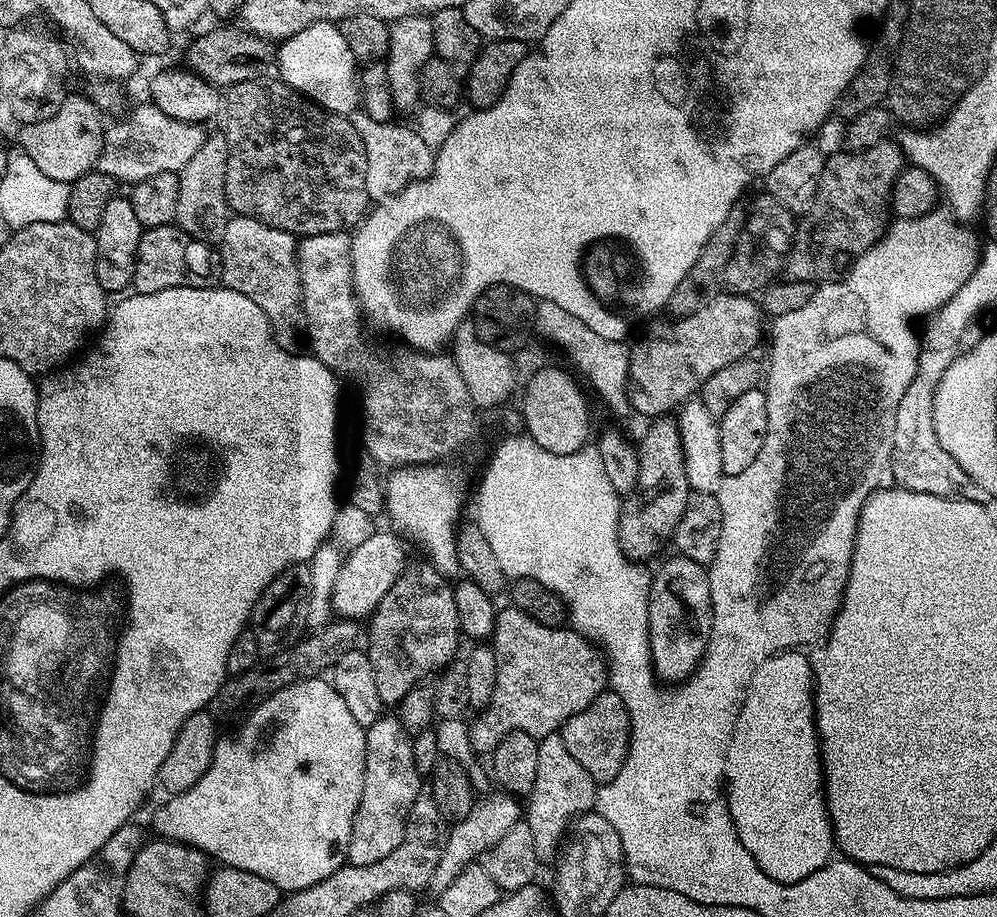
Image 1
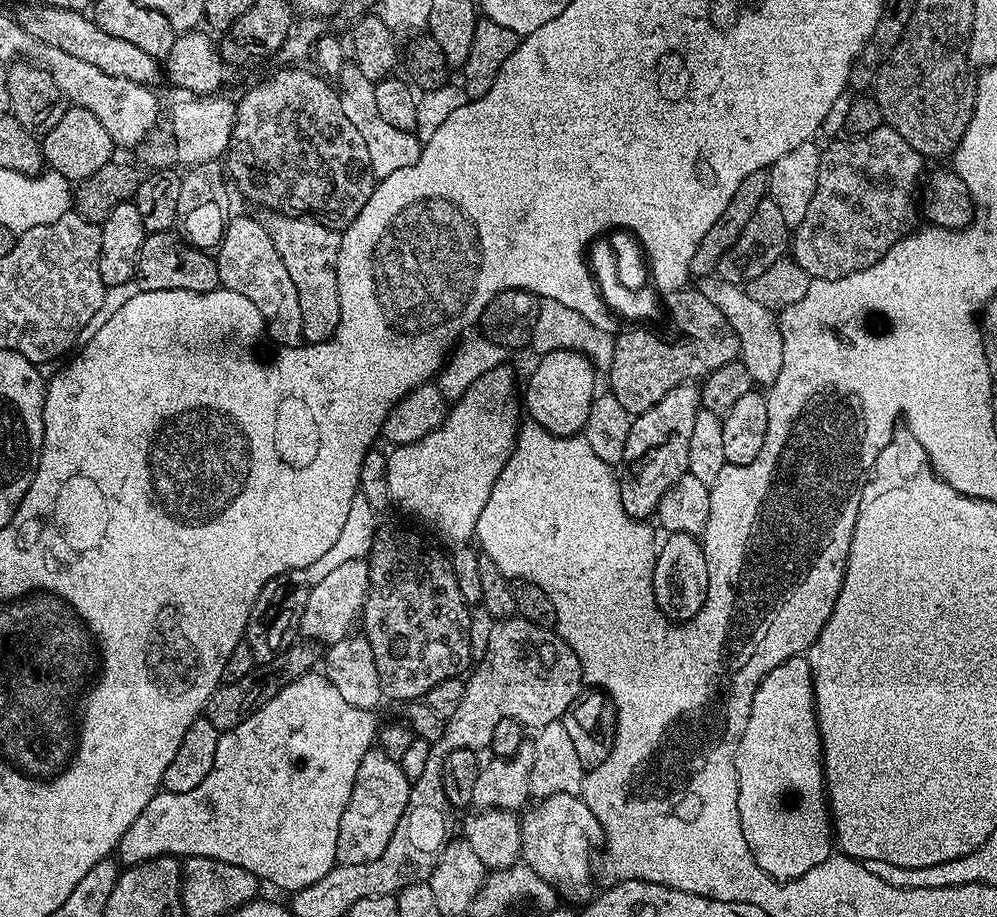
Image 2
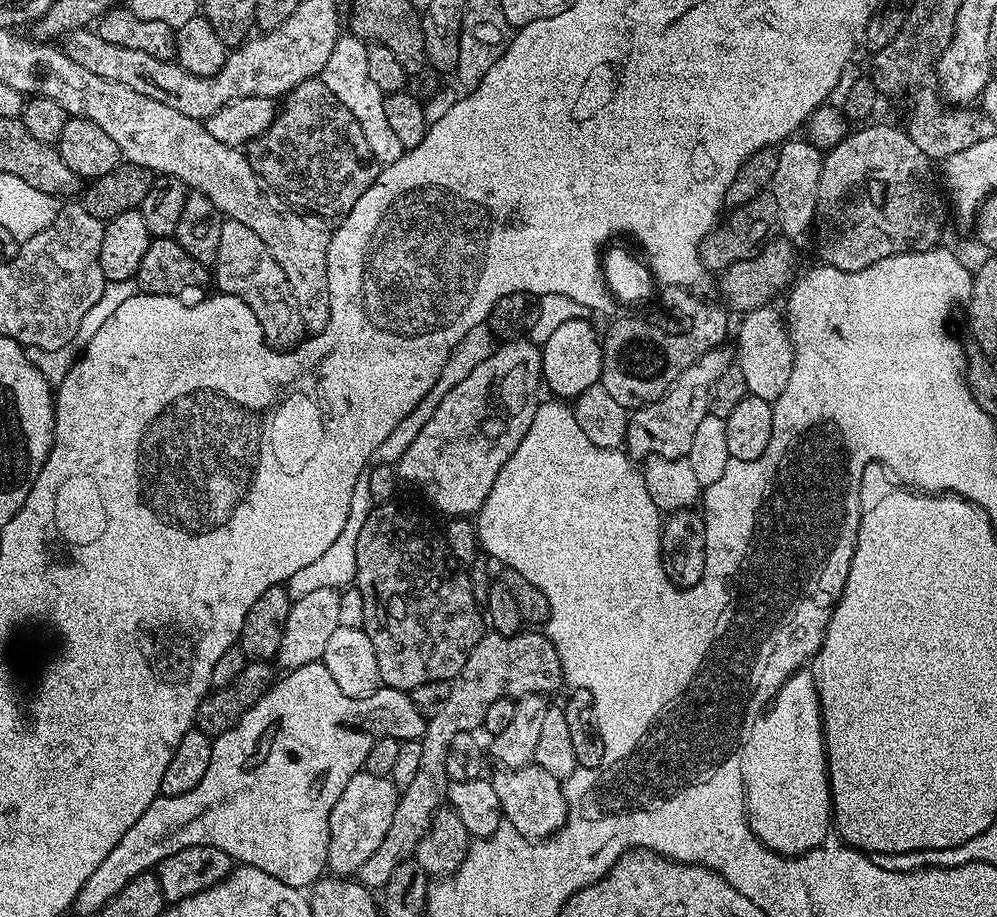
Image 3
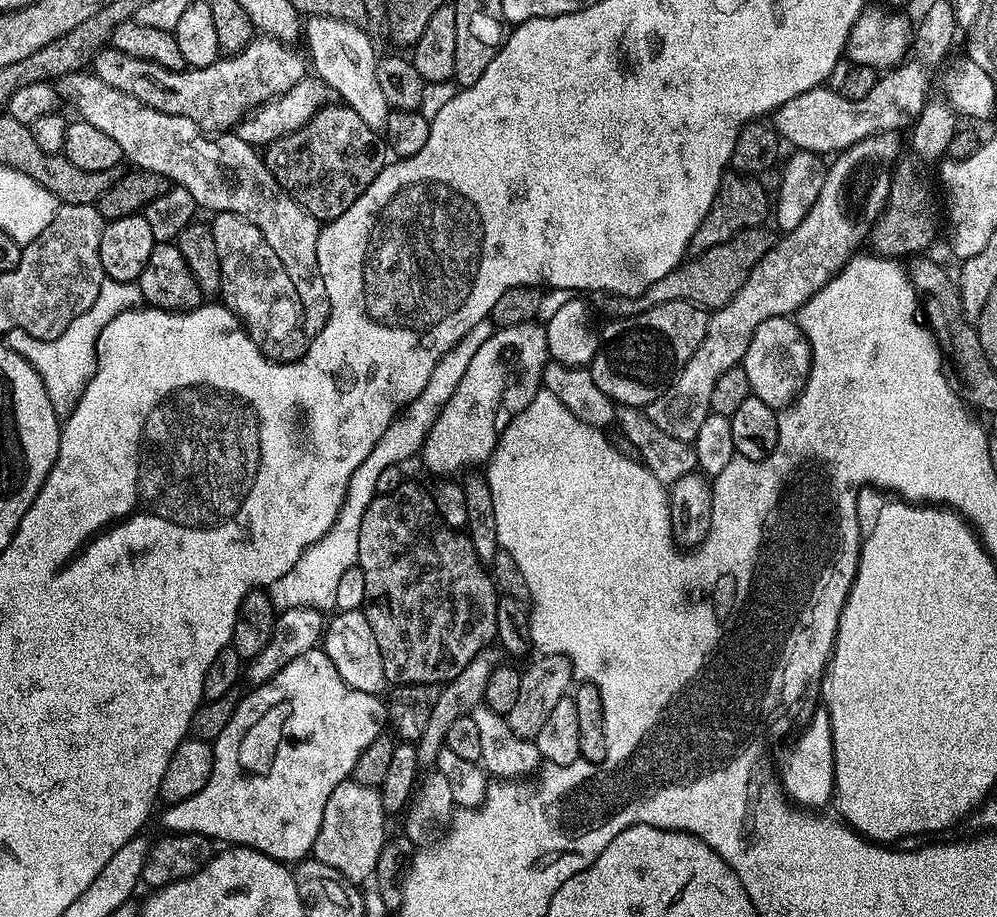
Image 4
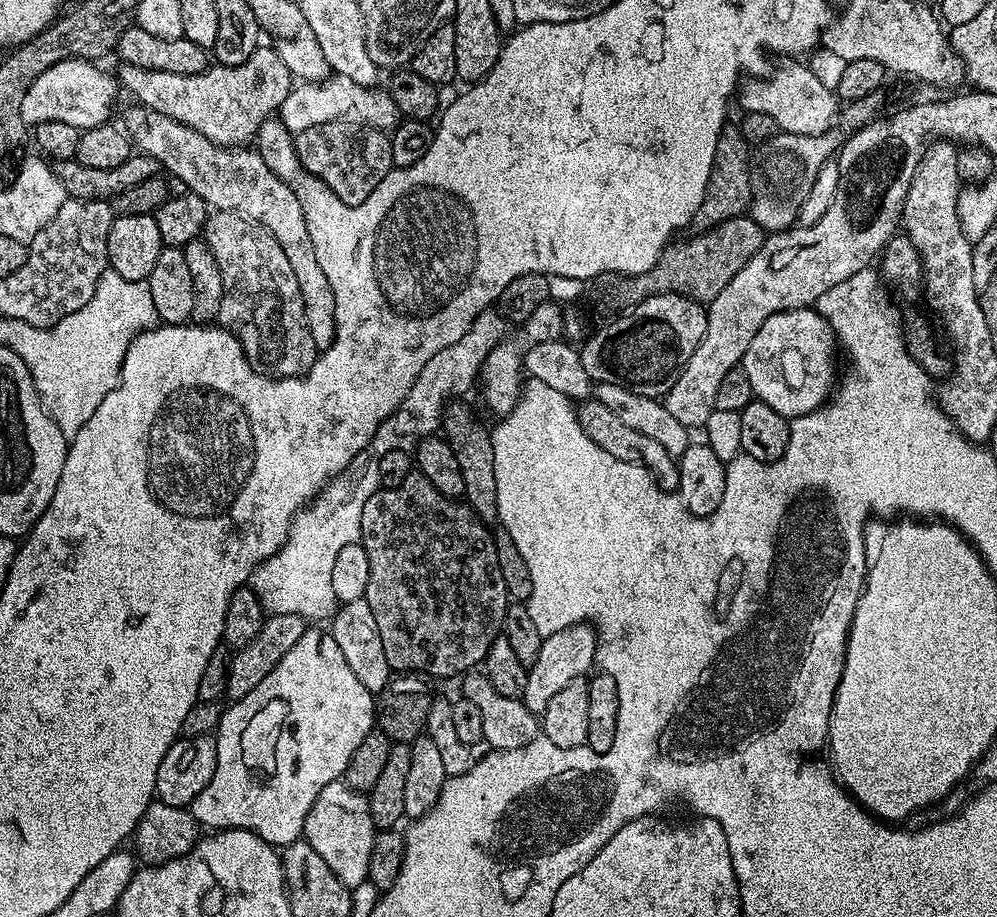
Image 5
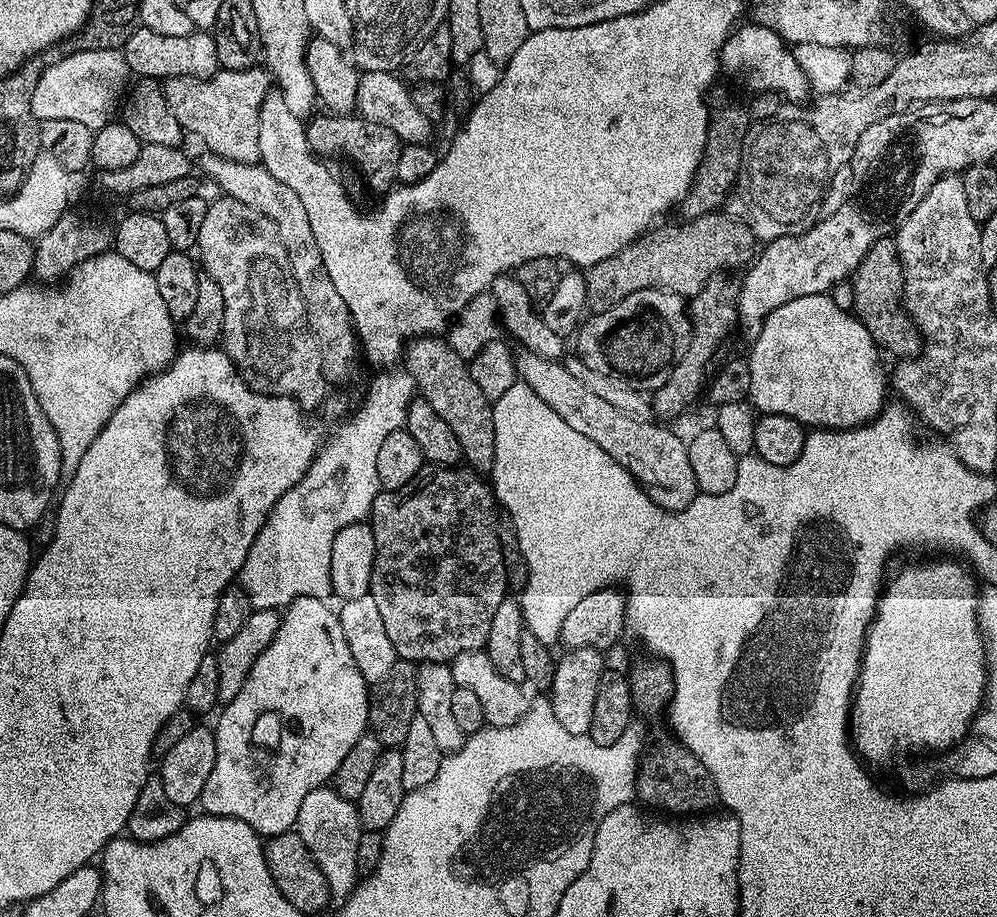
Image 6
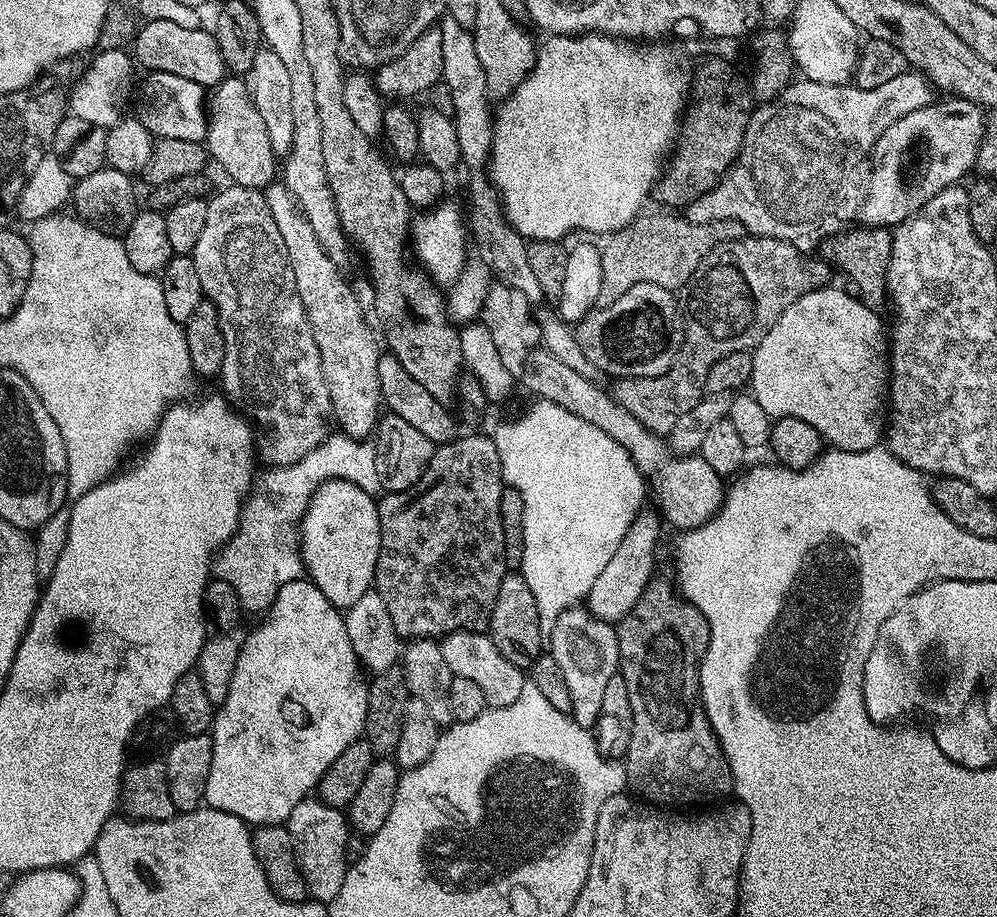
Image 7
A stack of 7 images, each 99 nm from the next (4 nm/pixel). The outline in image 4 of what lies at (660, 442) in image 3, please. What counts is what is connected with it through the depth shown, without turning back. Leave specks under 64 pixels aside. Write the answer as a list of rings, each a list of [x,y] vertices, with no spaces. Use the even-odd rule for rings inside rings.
[[[895,132],[874,133],[865,140],[850,145],[833,159],[836,160],[833,164],[831,161],[827,165],[828,173],[826,182],[822,184],[822,194],[818,194],[818,202],[810,206],[810,214],[806,214],[806,218],[802,218],[802,222],[798,222],[794,230],[783,233],[773,243],[770,251],[758,261],[738,294],[726,306],[711,313],[708,333],[698,346],[698,350],[694,350],[692,357],[684,363],[684,367],[680,369],[663,396],[647,405],[646,411],[650,422],[654,422],[658,430],[670,434],[670,438],[692,442],[701,429],[702,422],[706,421],[708,414],[712,412],[711,395],[714,394],[714,384],[718,382],[718,378],[722,378],[722,374],[726,374],[726,370],[737,367],[743,361],[758,326],[770,318],[791,317],[799,313],[802,305],[810,297],[818,294],[822,286],[832,283],[832,279],[848,266],[848,261],[859,253],[856,251],[863,244],[865,247],[866,241],[872,235],[872,227],[876,225],[888,204],[894,169],[902,156],[899,138]]]

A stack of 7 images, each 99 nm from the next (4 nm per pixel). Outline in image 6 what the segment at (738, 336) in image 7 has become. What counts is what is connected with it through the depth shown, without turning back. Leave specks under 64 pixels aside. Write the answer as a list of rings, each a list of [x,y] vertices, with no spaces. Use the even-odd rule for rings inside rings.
[[[701,294],[691,301],[692,341],[690,346],[686,350],[686,354],[682,354],[678,366],[674,366],[670,378],[666,378],[663,386],[653,391],[653,411],[658,416],[660,414],[666,418],[674,418],[680,415],[697,398],[699,392],[701,395],[706,384],[706,377],[710,372],[708,363],[711,362],[712,355],[716,352],[716,347],[719,346],[720,340],[727,338],[728,331],[732,327],[737,327],[738,316],[733,305],[731,303],[720,304],[718,297],[708,295]]]

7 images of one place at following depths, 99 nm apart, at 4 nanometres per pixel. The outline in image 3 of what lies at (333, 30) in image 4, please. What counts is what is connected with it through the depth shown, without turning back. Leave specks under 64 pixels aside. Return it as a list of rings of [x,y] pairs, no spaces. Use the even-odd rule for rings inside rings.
[[[342,34],[330,53],[330,58],[326,61],[326,66],[322,73],[322,79],[326,86],[330,86],[330,94],[354,114],[354,119],[358,121],[358,126],[362,126],[362,134],[369,144],[370,150],[374,150],[374,158],[377,164],[383,166],[398,162],[402,158],[405,148],[402,142],[398,142],[398,137],[390,130],[390,125],[386,119],[386,106],[384,105],[385,93],[374,86],[374,81],[370,79],[369,69],[366,63],[366,54],[369,45],[365,41],[359,40],[357,36]]]

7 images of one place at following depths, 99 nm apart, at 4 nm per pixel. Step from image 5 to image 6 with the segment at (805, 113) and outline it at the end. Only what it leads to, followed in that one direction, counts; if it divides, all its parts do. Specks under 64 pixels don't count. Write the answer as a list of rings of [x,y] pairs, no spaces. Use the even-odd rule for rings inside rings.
[[[749,22],[733,29],[723,44],[720,60],[723,71],[744,82],[752,92],[775,92],[791,103],[801,103],[811,93],[809,80],[798,66],[793,51],[777,32],[764,25]]]

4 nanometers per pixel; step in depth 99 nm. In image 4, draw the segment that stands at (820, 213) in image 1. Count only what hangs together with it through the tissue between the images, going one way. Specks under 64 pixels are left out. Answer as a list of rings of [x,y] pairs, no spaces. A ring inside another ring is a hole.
[[[907,158],[901,159],[892,178],[888,204],[876,225],[872,227],[871,251],[885,258],[911,258],[927,253],[928,247],[936,240],[936,231],[939,228],[942,228],[941,205],[936,205],[927,182],[916,173],[915,166]]]

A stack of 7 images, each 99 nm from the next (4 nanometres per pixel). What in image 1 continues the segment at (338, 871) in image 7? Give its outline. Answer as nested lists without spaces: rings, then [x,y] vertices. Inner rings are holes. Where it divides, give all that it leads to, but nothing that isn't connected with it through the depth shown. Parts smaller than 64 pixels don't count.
[[[381,715],[366,730],[366,766],[362,774],[362,798],[354,814],[350,830],[347,863],[370,866],[378,858],[386,858],[404,840],[408,816],[416,799],[422,794],[422,777],[414,766],[412,736],[395,715]]]

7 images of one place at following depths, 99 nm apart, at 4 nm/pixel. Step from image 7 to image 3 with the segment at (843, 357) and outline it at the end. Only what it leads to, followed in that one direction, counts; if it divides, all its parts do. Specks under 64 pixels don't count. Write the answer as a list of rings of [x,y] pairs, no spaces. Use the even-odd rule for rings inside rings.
[[[772,306],[753,308],[743,313],[740,329],[735,329],[736,348],[734,347],[735,363],[746,374],[746,386],[751,395],[766,401],[773,401],[786,390],[786,382],[790,382],[794,354],[792,353],[792,339],[788,337],[788,325],[785,317],[780,316]]]

